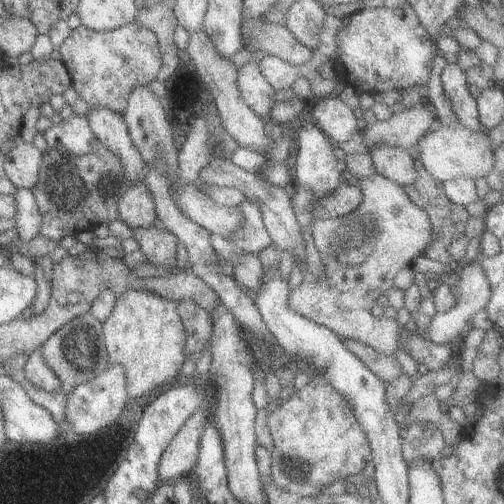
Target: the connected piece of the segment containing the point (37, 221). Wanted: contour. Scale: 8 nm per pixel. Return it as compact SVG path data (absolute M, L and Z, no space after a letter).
M16 187L12 196L16 203L16 217L13 218L15 228L19 239L27 244L39 234L42 218L34 194L30 189Z

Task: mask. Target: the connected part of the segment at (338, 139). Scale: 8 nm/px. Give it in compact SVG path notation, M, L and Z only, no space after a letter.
M338 95L315 99L311 107L315 124L335 145L348 141L359 130L353 110Z

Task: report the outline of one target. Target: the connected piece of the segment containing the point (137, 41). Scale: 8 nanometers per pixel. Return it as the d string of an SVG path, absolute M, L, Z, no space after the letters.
M135 22L110 31L94 31L80 25L71 30L57 50L72 76L72 86L79 98L92 107L104 106L120 115L126 109L132 90L155 81L162 67L156 34Z

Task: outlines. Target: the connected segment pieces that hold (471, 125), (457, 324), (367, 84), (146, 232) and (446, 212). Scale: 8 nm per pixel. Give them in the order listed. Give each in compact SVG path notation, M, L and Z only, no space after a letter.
M447 64L447 68L442 72L441 84L443 92L451 105L461 126L474 131L483 131L484 127L480 123L477 110L477 100L472 98L469 92L465 73L457 64Z
M476 262L456 267L460 280L455 288L456 303L444 313L436 312L423 331L423 339L432 343L455 345L471 326L472 317L487 306L491 289L484 272Z
M409 4L397 8L365 7L342 19L342 27L336 36L338 57L336 70L338 80L353 87L360 94L382 93L392 89L419 88L423 91L431 74L431 65L436 54L436 44L429 33L420 25L414 10Z
M154 226L131 229L134 233L133 239L139 245L139 250L144 253L150 263L174 270L177 258L177 239L174 235L167 230L156 229Z
M415 158L415 168L417 171L417 180L414 184L403 188L405 194L408 194L409 200L414 202L416 206L420 206L431 221L433 232L435 233L434 242L428 244L425 248L424 255L428 259L436 260L442 267L450 268L453 266L452 257L448 252L448 247L452 241L457 240L463 236L468 218L467 211L461 205L452 203L443 192L443 184L438 180L435 180L425 169L424 166L419 162L418 158Z

